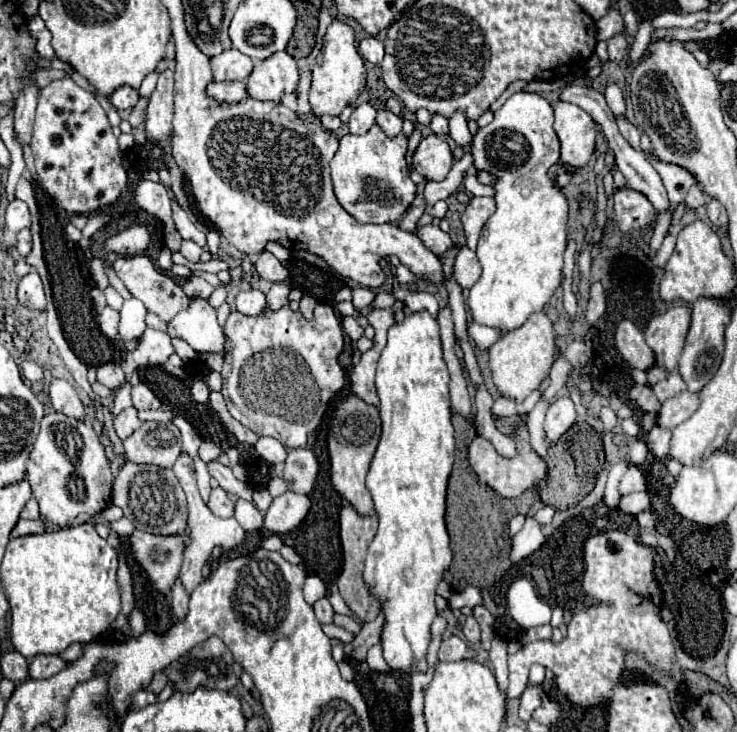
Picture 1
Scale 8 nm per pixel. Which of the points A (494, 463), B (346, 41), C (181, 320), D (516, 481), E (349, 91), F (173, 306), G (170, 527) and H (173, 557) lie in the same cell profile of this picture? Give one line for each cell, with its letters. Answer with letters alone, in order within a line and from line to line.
A D
B E
C
F
G
H

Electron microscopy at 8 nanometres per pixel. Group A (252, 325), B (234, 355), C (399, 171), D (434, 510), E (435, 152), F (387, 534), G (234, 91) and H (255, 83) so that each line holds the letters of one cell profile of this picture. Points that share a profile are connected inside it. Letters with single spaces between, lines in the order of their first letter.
A B
C
D F
E
G
H

